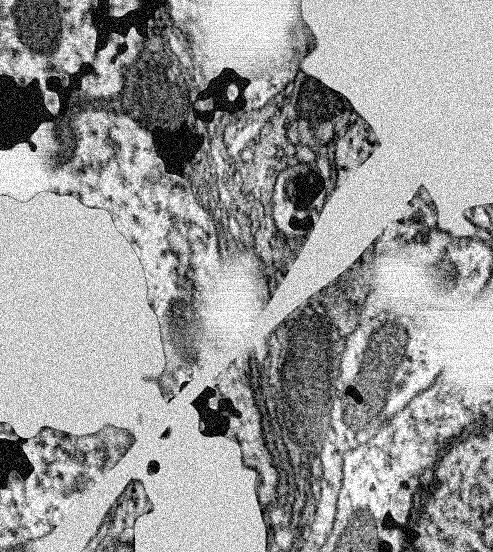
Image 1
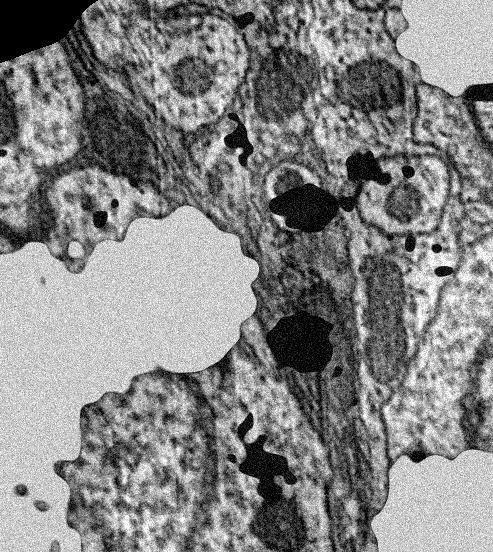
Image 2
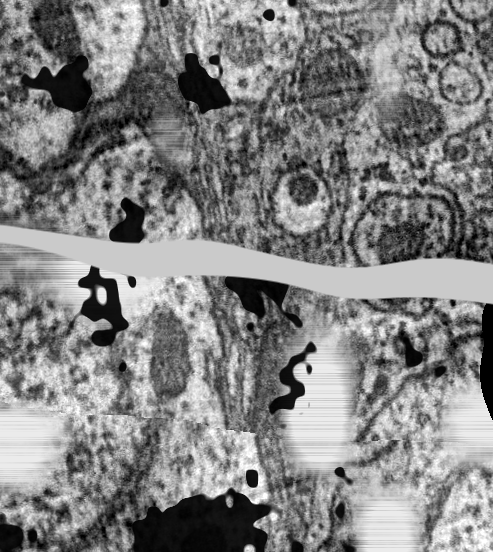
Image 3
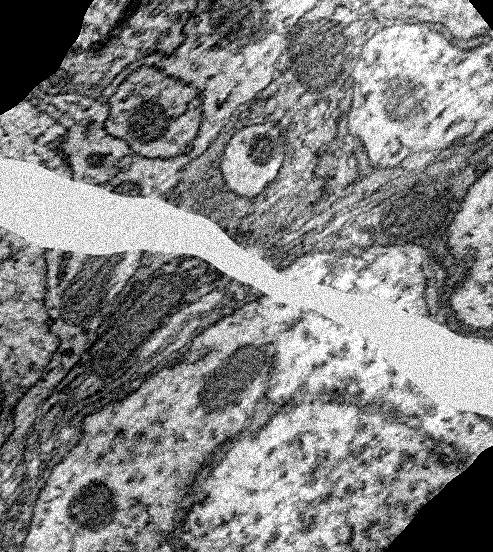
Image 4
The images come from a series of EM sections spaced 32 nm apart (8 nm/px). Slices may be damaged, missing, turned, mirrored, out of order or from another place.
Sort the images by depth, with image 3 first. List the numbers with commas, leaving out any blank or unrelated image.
3, 4, 1, 2

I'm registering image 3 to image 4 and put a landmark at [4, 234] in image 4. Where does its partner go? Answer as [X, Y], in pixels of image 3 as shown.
[441, 404]

